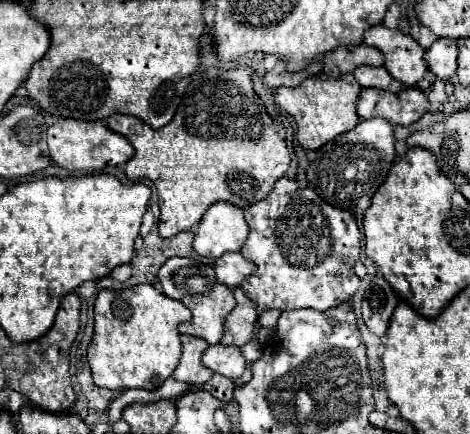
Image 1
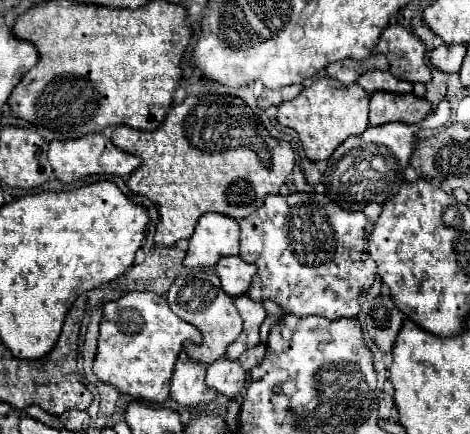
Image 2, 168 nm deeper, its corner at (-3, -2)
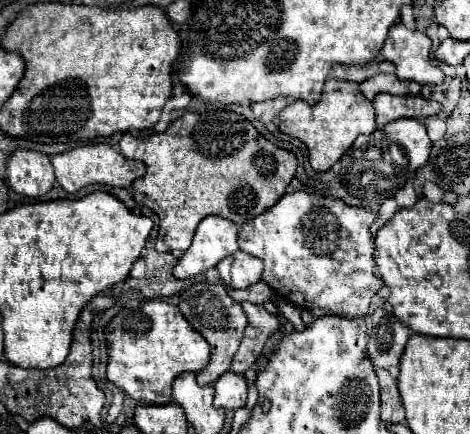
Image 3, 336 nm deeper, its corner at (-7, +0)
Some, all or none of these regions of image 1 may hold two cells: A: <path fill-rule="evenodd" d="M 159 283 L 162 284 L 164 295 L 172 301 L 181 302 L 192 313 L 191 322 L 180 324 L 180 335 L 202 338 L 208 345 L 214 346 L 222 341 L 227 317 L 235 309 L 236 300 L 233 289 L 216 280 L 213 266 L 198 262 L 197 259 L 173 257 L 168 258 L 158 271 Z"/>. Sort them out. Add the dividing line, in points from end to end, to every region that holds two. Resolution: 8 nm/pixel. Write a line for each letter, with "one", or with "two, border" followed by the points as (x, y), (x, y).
A: one

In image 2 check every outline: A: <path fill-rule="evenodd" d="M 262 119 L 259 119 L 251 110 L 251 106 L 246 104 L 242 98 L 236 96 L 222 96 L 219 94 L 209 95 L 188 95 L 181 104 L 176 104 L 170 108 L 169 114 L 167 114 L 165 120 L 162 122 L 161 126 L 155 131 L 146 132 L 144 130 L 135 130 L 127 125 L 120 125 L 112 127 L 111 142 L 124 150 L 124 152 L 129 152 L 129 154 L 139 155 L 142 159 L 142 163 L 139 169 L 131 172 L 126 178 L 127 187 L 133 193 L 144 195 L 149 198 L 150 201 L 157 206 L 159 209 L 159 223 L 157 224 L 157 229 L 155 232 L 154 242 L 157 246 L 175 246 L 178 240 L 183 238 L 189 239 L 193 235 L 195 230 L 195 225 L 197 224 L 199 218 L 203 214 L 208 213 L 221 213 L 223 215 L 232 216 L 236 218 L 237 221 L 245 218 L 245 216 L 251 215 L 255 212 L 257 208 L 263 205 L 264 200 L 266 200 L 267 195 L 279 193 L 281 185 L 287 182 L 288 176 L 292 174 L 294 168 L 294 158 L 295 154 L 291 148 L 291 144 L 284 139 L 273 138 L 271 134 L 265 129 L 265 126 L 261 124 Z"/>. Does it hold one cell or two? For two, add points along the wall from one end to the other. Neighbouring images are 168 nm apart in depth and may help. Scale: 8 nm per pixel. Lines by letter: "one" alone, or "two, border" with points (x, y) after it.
A: one

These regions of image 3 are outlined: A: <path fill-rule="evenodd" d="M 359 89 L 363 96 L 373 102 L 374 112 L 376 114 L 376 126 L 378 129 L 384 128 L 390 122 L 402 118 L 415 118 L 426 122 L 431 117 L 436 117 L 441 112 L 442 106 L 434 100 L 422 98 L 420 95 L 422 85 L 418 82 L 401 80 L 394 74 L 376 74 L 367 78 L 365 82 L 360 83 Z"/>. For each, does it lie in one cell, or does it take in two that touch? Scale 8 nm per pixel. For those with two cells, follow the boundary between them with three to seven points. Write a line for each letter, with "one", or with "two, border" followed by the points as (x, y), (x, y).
A: two, border (419, 95), (394, 95), (380, 92), (373, 97), (372, 101)

